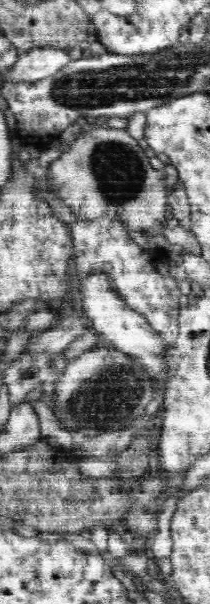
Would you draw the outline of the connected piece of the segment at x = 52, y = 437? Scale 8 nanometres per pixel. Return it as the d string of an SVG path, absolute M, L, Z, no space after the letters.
M33 401L31 403L37 418L39 418L39 433L42 439L57 449L69 450L73 447L70 431L61 427L59 421L55 419L52 407L43 401Z

